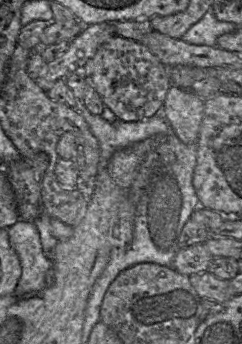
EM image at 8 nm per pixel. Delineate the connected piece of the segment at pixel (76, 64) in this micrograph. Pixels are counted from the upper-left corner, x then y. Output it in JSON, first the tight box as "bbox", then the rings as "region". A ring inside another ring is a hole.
{"bbox":[35,22,116,92],"region":[[[103,22],[85,26],[83,31],[70,41],[70,47],[62,55],[43,67],[35,79],[36,84],[47,92],[57,80],[66,80],[70,74],[82,71],[98,48],[116,36],[114,23]]]}

